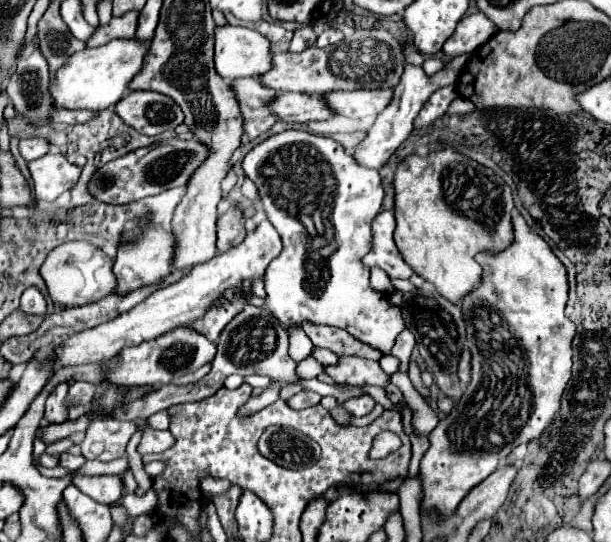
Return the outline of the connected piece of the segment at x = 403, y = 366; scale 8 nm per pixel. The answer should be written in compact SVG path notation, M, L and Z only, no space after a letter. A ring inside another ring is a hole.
M402 331L400 337L396 339L396 345L392 347L392 355L398 357L402 363L400 363L400 371L408 371L408 361L410 361L410 355L412 355L412 349L416 345L416 337L412 335L412 331Z

